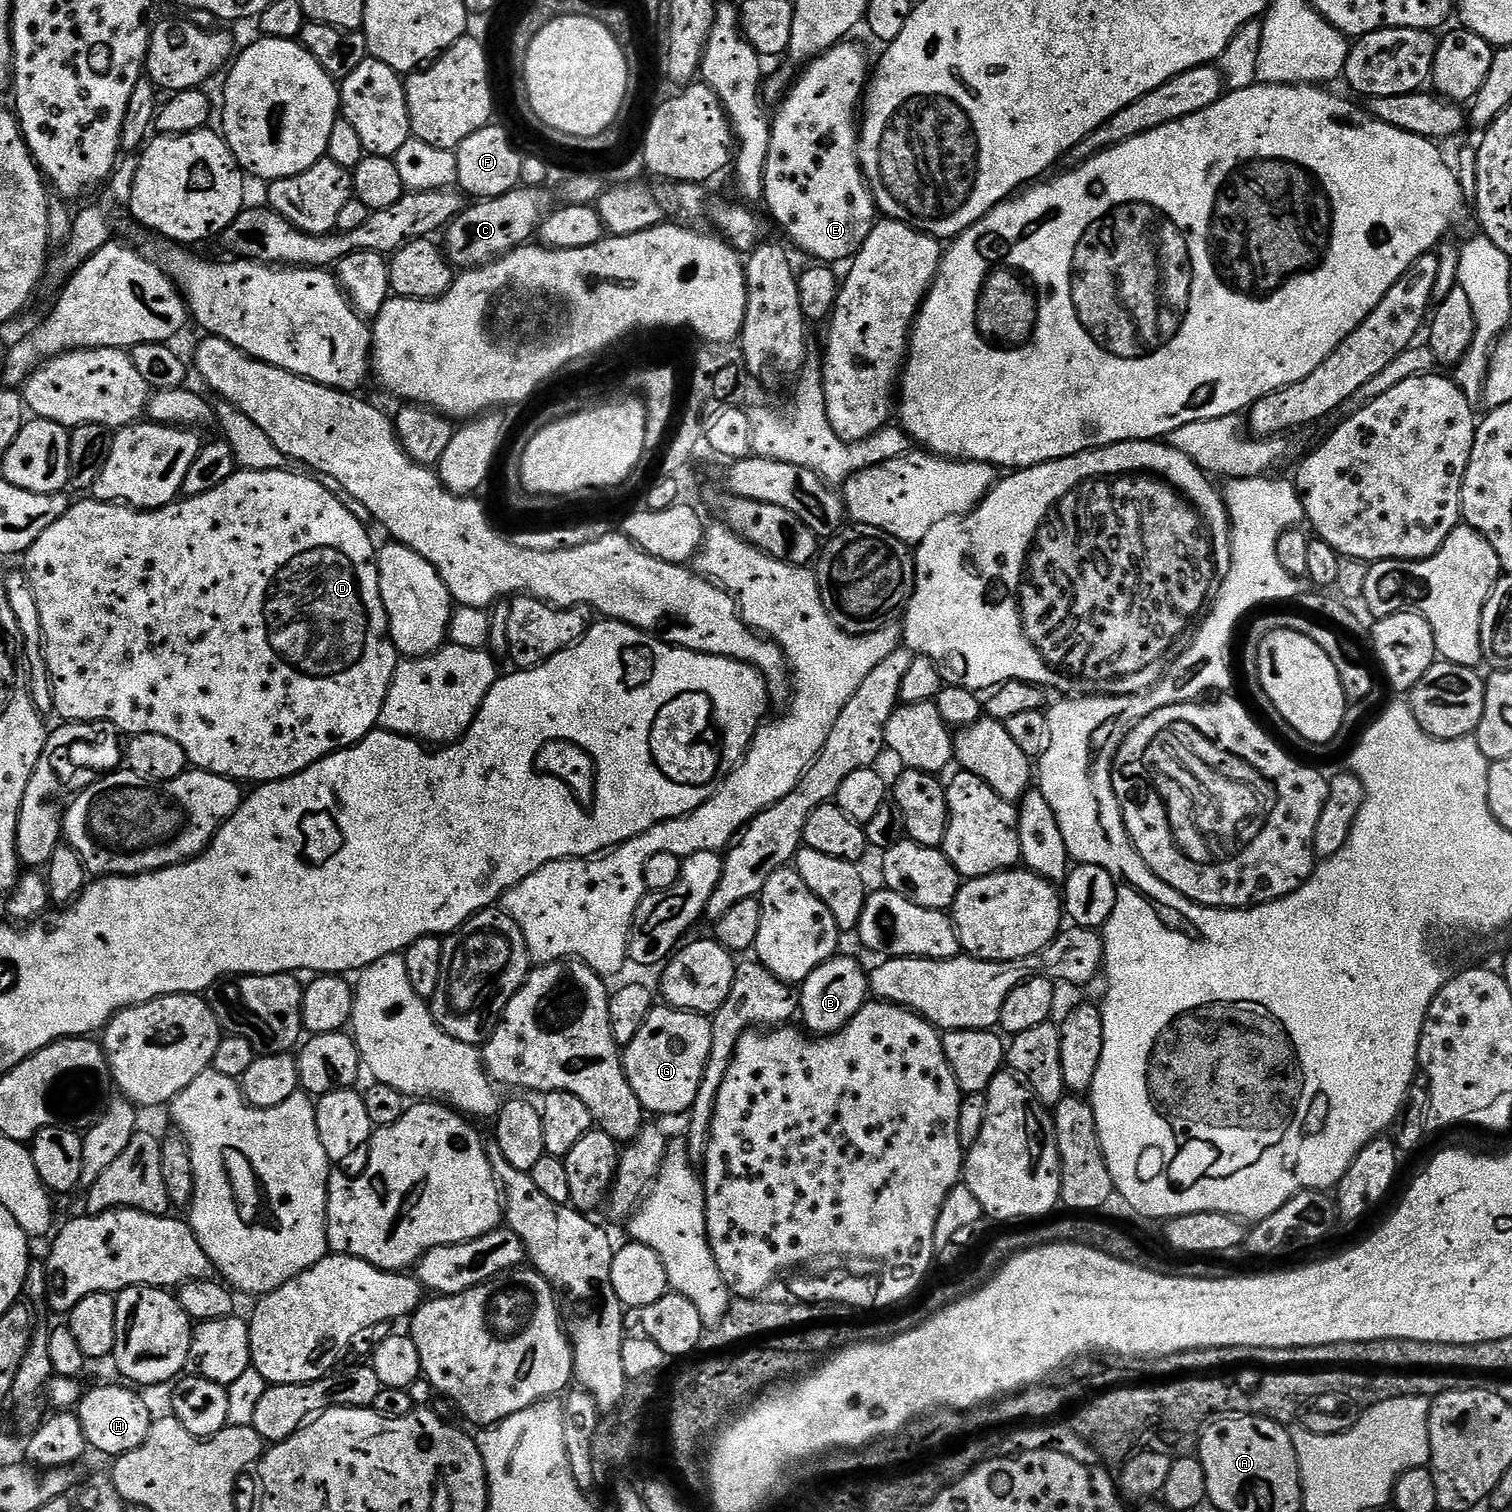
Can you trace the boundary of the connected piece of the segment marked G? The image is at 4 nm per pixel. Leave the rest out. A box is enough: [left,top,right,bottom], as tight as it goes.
[622,1006,712,1116]

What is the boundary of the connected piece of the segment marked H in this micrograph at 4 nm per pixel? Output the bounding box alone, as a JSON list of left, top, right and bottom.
[74,1384,154,1458]

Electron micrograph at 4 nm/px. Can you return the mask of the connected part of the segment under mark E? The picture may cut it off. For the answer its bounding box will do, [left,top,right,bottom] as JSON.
[763,42,878,266]

